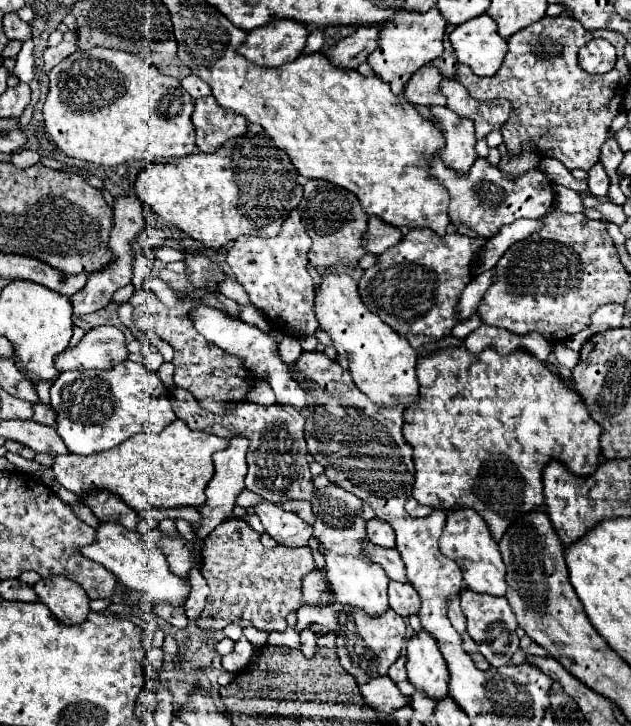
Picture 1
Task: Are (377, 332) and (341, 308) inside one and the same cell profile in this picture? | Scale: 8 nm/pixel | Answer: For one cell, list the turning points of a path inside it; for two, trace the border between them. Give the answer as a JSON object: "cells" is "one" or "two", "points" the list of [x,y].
{"cells":"one","points":[[366,326]]}

